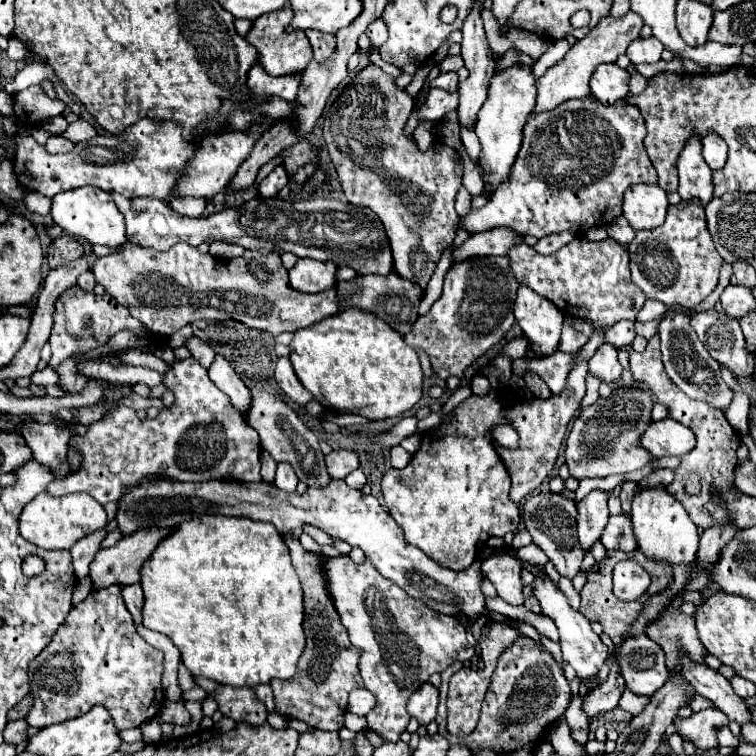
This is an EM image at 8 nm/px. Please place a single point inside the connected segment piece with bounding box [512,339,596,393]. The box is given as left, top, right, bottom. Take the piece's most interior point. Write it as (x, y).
(553, 369)

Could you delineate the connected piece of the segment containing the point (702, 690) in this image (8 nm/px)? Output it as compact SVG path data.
M686 659L682 673L690 681L690 685L698 691L698 695L710 699L714 707L720 709L730 721L736 721L740 725L752 723L750 707L744 703L742 697L734 695L730 681L716 669L710 669L708 665L696 665Z

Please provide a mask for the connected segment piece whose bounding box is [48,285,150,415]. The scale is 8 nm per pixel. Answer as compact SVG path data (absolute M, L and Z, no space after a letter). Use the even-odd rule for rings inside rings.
M74 285L72 289L64 291L60 295L58 303L56 303L54 327L52 327L52 335L50 335L52 357L50 357L50 363L48 365L58 373L58 385L66 393L82 393L90 381L106 383L108 387L104 389L104 397L96 403L96 405L110 405L104 415L108 415L112 409L116 409L118 407L116 403L132 393L132 385L130 383L110 383L110 381L104 381L104 379L82 375L78 371L78 365L90 361L88 355L92 355L96 349L104 347L118 331L124 331L124 329L134 331L138 335L148 335L150 333L146 329L146 325L142 325L138 319L134 319L130 315L130 311L126 307L122 307L118 301L114 301L112 295L108 295L108 293L104 293L104 295L84 293L80 287Z

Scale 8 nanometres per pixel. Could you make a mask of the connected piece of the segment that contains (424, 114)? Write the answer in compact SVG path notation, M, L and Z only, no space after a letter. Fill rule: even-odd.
M430 89L428 99L424 101L422 107L416 107L410 115L410 119L406 121L404 127L404 135L412 139L414 129L418 127L418 123L422 121L440 121L448 111L458 107L458 93L448 93L444 89Z

